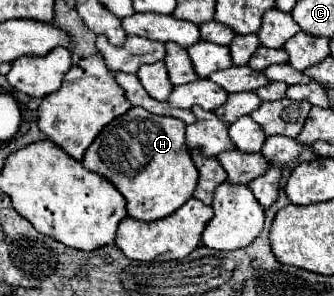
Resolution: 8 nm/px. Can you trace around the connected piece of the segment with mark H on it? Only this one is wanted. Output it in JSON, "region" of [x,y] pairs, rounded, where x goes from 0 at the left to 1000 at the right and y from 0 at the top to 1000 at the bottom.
{"region":[[[422,361],[338,402],[278,476],[249,530],[249,564],[326,605],[380,672],[398,740],[470,747],[524,720],[590,632],[590,564],[554,490],[554,416],[524,395],[476,395]]]}

